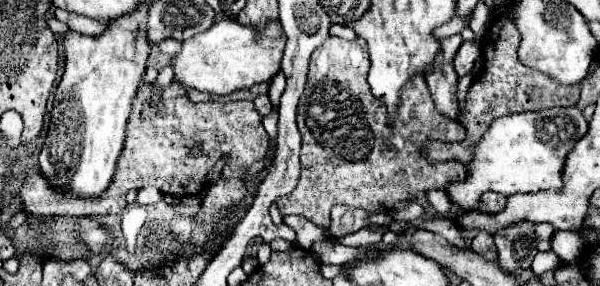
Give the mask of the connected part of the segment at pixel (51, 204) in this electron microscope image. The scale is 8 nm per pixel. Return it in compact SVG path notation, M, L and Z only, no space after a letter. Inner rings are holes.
M172 81L168 87L158 87L156 83L142 83L132 101L130 121L126 125L126 141L122 157L118 161L118 171L114 181L108 185L102 197L94 201L82 201L80 197L66 197L66 193L54 193L50 181L42 177L38 167L26 173L24 185L20 187L22 207L30 215L120 215L126 209L126 193L130 189L140 189L152 185L164 195L172 197L190 197L204 191L206 177L210 167L226 157L222 177L242 179L246 169L266 157L270 137L260 123L260 115L254 109L252 101L236 103L192 103L188 93L178 81ZM200 145L200 155L194 155L194 147Z

